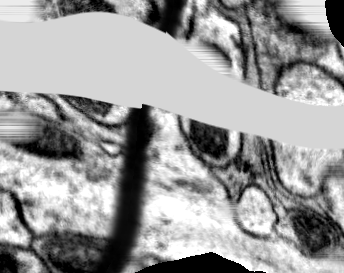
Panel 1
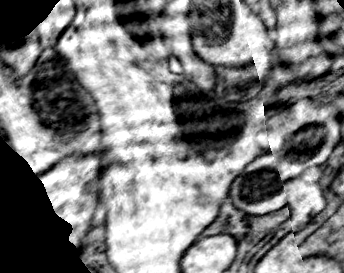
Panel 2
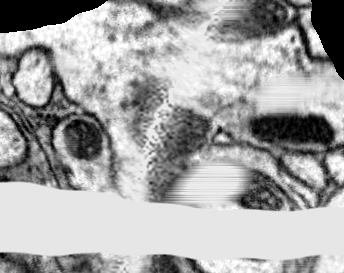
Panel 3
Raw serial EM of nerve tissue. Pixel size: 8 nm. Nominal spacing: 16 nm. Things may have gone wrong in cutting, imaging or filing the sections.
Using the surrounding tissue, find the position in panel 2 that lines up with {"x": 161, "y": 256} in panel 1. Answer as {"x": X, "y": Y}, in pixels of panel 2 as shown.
{"x": 109, "y": 218}

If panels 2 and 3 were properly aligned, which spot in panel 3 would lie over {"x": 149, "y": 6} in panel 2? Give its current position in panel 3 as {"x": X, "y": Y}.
{"x": 280, "y": 149}

